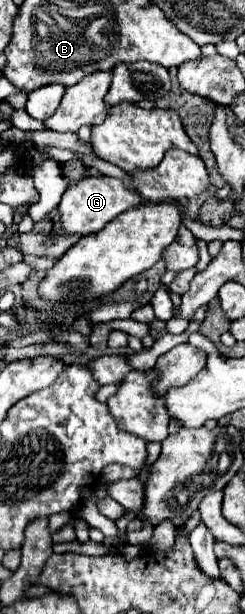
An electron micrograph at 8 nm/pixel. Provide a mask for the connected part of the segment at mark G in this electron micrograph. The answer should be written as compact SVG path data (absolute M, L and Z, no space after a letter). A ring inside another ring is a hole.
M85 177L79 183L67 187L59 203L59 223L65 233L71 235L91 235L101 231L111 219L121 215L123 211L135 207L141 199L131 193L119 179L113 177Z

